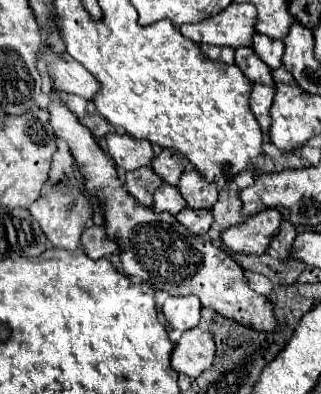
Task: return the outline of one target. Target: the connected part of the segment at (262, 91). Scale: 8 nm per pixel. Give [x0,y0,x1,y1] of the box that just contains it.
[249,85,273,133]

